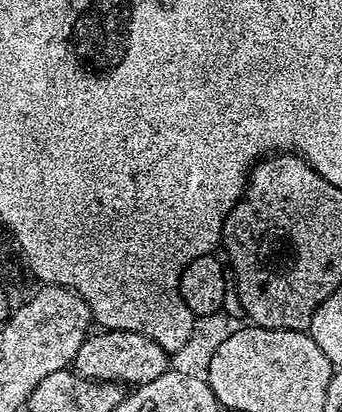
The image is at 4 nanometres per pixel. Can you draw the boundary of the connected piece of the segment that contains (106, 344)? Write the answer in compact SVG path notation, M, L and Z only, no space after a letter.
M122 329L90 332L85 338L83 347L79 347L71 368L74 373L92 381L118 381L126 387L149 383L171 369L170 354L165 353L163 347L155 343L155 339L139 331Z

